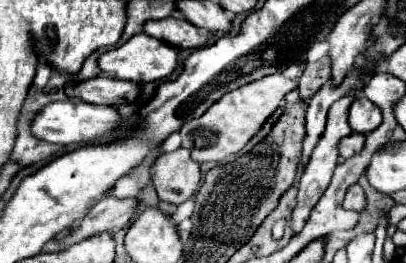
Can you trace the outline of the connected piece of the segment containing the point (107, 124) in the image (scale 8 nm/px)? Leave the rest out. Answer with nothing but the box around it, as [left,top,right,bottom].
[31,100,117,144]

